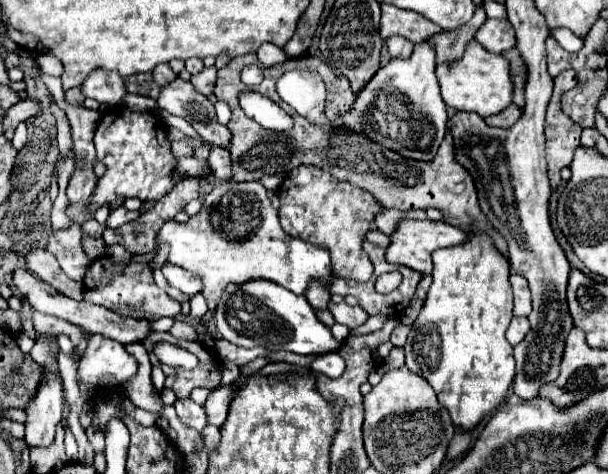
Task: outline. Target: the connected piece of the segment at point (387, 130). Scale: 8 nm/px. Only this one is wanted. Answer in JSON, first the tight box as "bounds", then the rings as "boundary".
{"bounds":[344,41,448,161],"boundary":[[[428,41],[416,45],[410,59],[390,59],[390,63],[380,67],[358,93],[352,111],[344,117],[344,125],[356,133],[368,135],[388,149],[394,149],[406,159],[432,161],[444,139],[448,119],[434,67],[434,49]]]}

